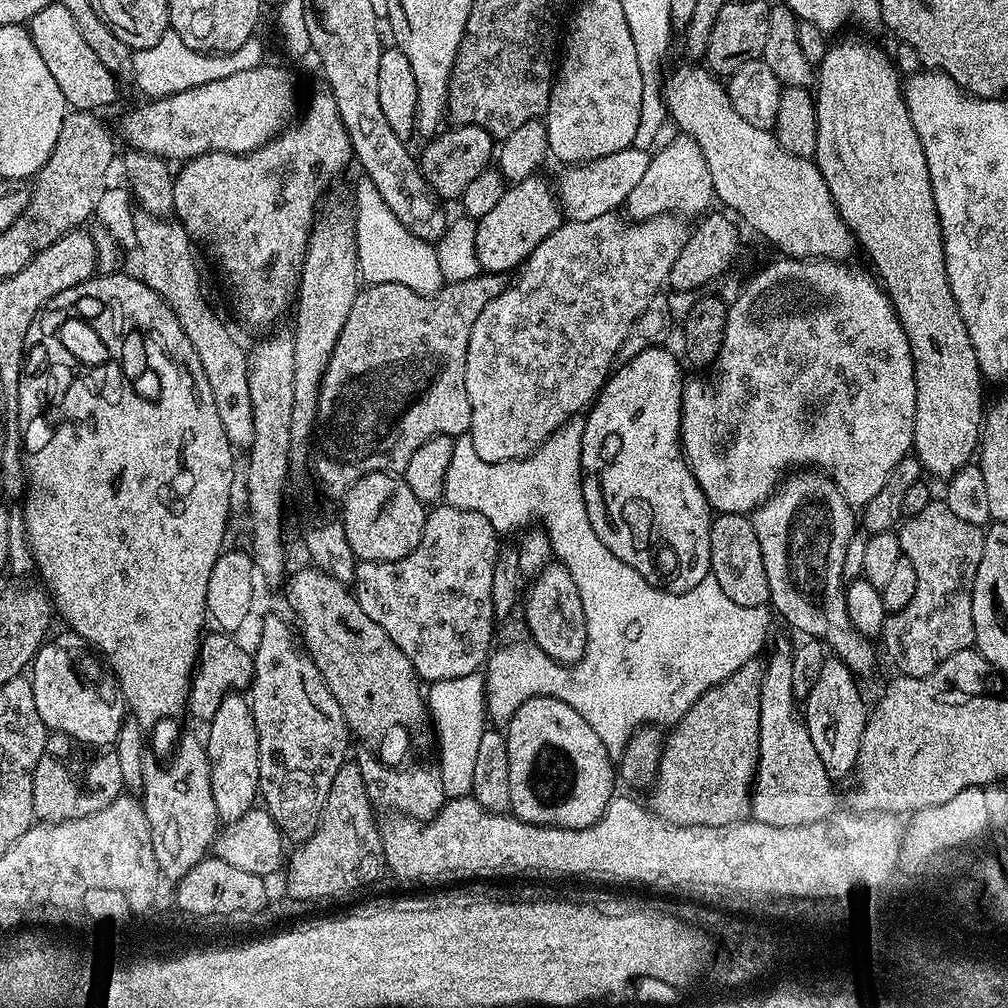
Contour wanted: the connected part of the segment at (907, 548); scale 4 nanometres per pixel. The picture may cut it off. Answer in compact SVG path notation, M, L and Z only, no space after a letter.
M933 502L918 514L907 517L899 525L900 551L910 558L910 566L914 566L914 574L918 574L918 590L914 590L914 598L902 610L885 615L882 641L890 659L896 663L896 672L901 676L922 678L928 676L950 654L958 654L958 650L973 647L974 618L972 617L972 587L978 574L978 562L982 562L982 546L985 529L974 522L966 522L950 510L946 502Z

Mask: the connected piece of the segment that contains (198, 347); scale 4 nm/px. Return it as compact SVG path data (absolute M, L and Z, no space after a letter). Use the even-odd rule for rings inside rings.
M137 211L133 218L136 227L135 251L140 252L140 272L144 283L150 286L172 307L172 312L178 318L186 338L190 338L190 346L198 354L202 362L202 370L206 374L206 382L210 382L210 394L214 394L214 406L218 406L218 418L222 418L222 430L226 430L226 438L233 449L246 450L254 438L254 406L250 406L250 378L248 377L248 353L245 345L240 345L232 337L232 332L216 317L214 309L208 305L204 292L200 289L200 272L196 269L196 260L192 257L193 241L188 231L175 218L153 216L151 212Z

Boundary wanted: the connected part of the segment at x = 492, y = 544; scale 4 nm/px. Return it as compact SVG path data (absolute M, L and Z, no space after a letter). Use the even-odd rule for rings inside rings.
M441 503L433 507L425 518L421 541L414 551L397 561L364 561L356 566L354 591L358 606L366 610L386 634L410 658L421 681L462 678L462 674L480 672L493 651L492 631L498 627L491 602L494 566L498 549L498 533L482 514L451 508Z

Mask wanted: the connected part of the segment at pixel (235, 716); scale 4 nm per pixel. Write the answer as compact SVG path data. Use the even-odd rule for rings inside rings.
M244 694L224 696L222 706L218 706L207 728L206 747L210 762L210 786L214 790L214 806L218 806L221 821L235 822L253 808L260 791L260 732L254 726L254 714L249 697Z

